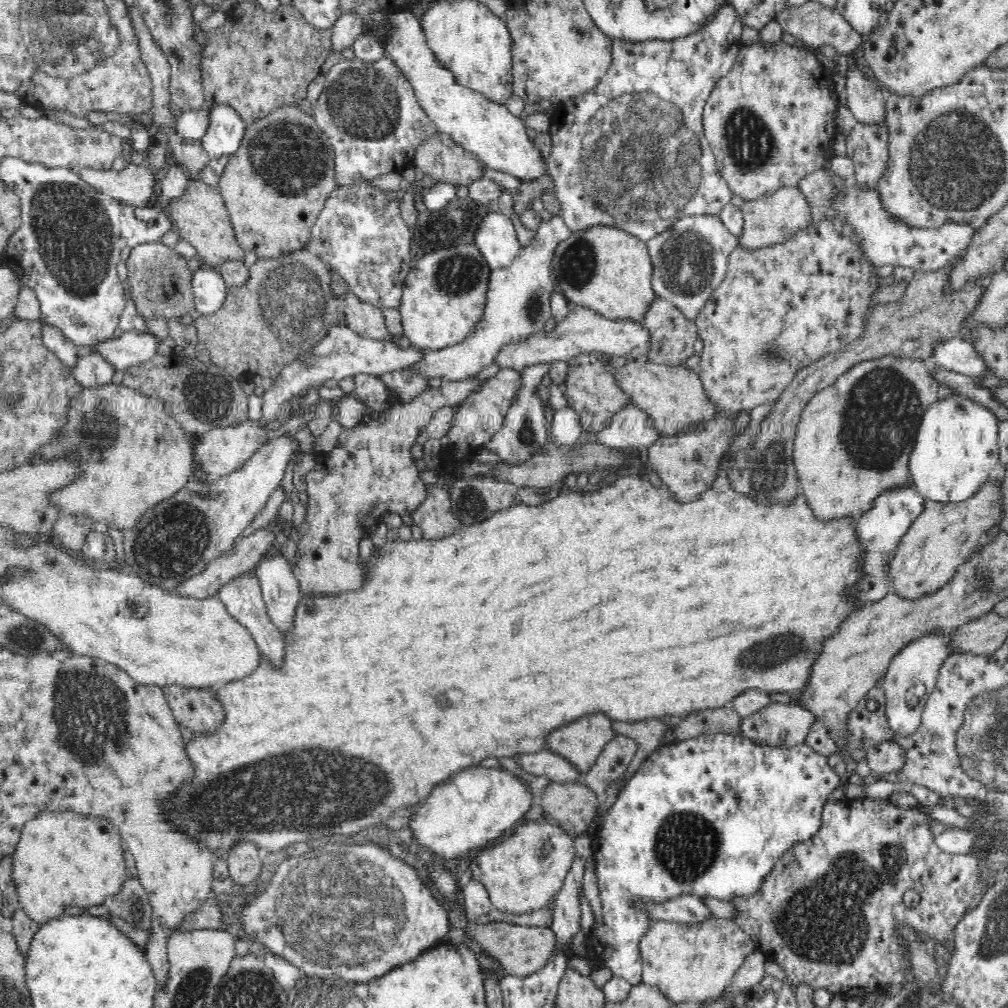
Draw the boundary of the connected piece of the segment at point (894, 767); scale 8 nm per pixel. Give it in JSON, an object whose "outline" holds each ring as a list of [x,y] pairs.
{"outline":[[[882,741],[867,749],[866,760],[873,778],[898,774],[906,762],[906,749],[896,741]]]}

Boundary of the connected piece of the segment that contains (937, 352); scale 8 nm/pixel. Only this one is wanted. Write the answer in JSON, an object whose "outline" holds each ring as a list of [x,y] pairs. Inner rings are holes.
{"outline":[[[962,336],[936,341],[930,358],[943,370],[951,370],[977,378],[991,374],[983,366],[981,356],[975,352],[971,343]]]}

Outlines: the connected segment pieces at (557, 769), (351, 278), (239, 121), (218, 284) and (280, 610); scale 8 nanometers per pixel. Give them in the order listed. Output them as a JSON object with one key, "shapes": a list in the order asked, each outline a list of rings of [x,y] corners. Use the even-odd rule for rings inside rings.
{"shapes":[[[[546,750],[514,754],[512,759],[524,772],[530,772],[536,776],[548,775],[552,782],[562,781],[564,783],[578,780],[578,770],[567,760],[563,760],[561,756]]],[[[359,182],[350,186],[338,186],[319,212],[311,228],[311,240],[308,242],[311,244],[309,249],[311,253],[317,254],[324,264],[338,271],[346,279],[352,294],[355,294],[362,302],[380,309],[398,309],[406,277],[411,269],[410,230],[400,218],[398,201],[398,198],[391,199],[386,192],[374,186],[366,186]]],[[[214,104],[208,107],[207,125],[201,148],[211,159],[232,154],[238,150],[246,132],[247,124],[229,104]]],[[[201,265],[194,272],[194,303],[195,309],[201,315],[214,314],[226,302],[229,286],[224,277],[213,268]]],[[[279,552],[266,555],[257,564],[255,571],[267,617],[283,636],[290,636],[294,630],[297,606],[303,597],[294,570]]]]}

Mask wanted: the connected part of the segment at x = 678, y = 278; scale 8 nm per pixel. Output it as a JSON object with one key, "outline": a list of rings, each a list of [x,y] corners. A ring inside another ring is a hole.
{"outline":[[[694,215],[682,218],[675,222],[670,230],[658,235],[657,238],[647,242],[652,257],[652,285],[654,285],[655,295],[670,300],[678,309],[682,309],[686,317],[694,320],[707,297],[724,278],[730,251],[740,243],[740,238],[728,231],[719,215]]]}

